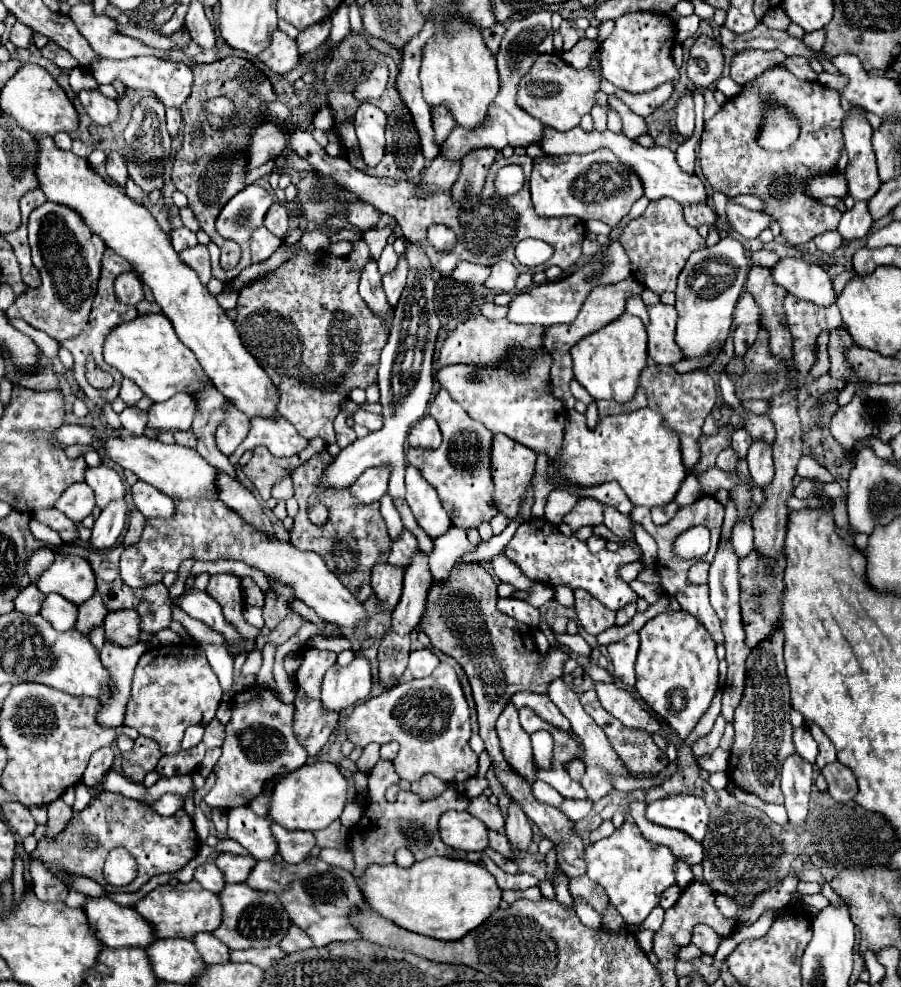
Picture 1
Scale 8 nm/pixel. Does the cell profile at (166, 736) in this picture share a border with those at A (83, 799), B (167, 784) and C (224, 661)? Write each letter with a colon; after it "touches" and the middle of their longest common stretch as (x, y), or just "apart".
A: apart
B: apart
C: touches (211, 667)

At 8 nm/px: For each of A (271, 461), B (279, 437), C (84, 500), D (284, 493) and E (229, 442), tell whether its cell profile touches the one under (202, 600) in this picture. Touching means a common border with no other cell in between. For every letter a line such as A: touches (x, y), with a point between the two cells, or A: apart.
A: apart
B: apart
C: apart
D: apart
E: apart

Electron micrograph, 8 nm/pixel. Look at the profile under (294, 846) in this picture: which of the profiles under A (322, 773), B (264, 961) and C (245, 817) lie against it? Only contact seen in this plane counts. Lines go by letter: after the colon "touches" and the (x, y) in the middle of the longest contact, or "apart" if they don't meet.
A: touches (291, 830)
B: apart
C: touches (275, 837)

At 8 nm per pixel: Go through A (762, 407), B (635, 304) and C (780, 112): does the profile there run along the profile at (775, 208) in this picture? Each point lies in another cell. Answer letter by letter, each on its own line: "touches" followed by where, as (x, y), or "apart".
A: apart
B: apart
C: touches (762, 122)

